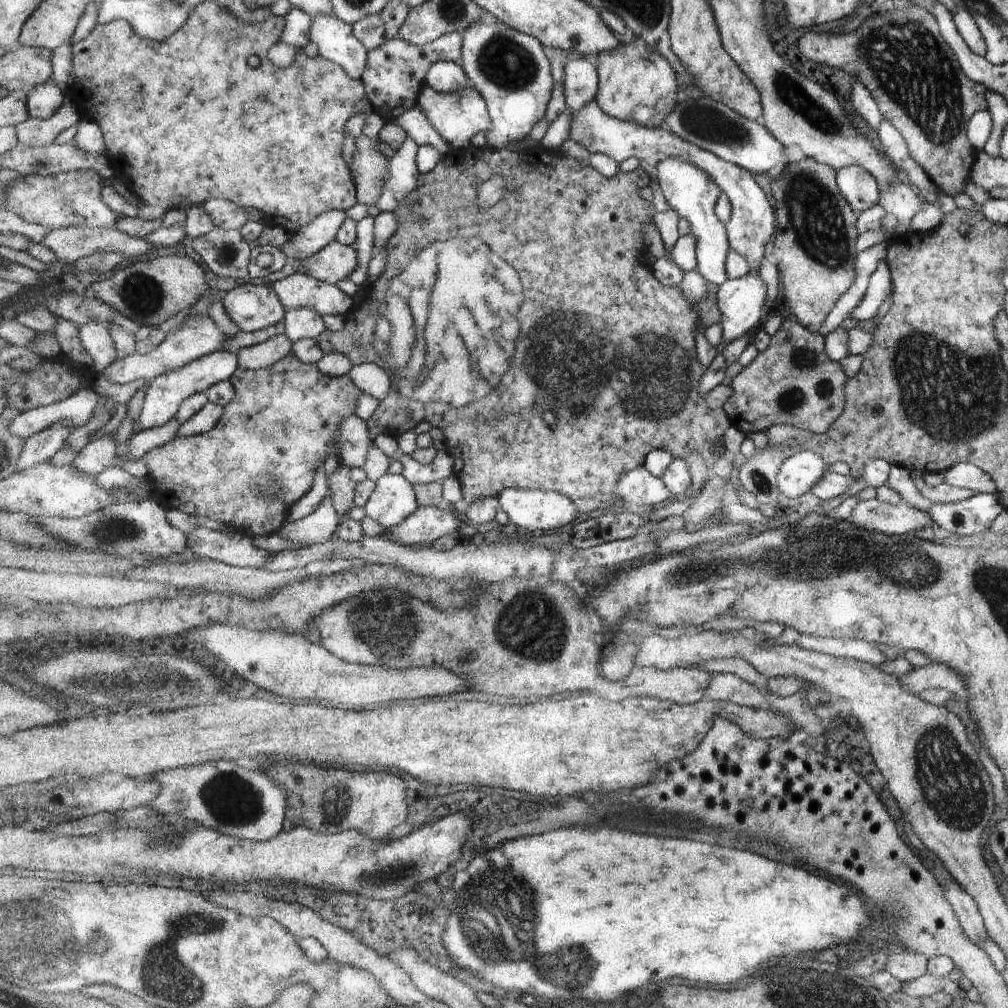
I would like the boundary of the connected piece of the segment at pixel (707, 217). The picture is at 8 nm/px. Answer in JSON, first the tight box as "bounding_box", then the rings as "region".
{"bounding_box":[657,159,729,285],"region":[[[667,159],[657,166],[658,183],[667,202],[677,211],[681,219],[687,219],[692,226],[692,234],[697,243],[697,272],[705,282],[723,285],[727,276],[723,268],[725,254],[729,248],[727,231],[724,224],[715,215],[716,198],[720,196],[719,187],[694,164],[681,159]]]}

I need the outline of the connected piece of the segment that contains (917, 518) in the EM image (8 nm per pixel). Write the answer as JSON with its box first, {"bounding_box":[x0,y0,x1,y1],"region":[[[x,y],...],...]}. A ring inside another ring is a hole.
{"bounding_box":[849,498,949,540],"region":[[[877,498],[859,501],[853,507],[849,521],[862,529],[886,535],[906,535],[929,530],[933,537],[937,534],[937,540],[949,536],[921,510],[921,506],[914,508],[903,501],[894,505]]]}

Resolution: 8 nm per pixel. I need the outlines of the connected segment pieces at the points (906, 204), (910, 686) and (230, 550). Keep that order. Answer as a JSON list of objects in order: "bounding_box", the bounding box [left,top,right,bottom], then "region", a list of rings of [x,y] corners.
[{"bounding_box":[878,182,924,234],"region":[[[897,182],[887,191],[880,192],[878,205],[898,220],[898,226],[893,230],[897,234],[905,234],[910,230],[911,218],[921,210],[924,202],[921,194],[915,194],[908,186]]]},{"bounding_box":[896,662,965,698],"region":[[[931,662],[922,667],[913,667],[907,674],[898,676],[896,681],[902,690],[912,695],[927,689],[945,689],[958,698],[965,692],[964,682],[957,673],[949,667]]]},{"bounding_box":[188,527,275,568],"region":[[[197,527],[188,532],[188,548],[200,558],[219,561],[236,567],[264,568],[266,562],[275,554],[255,548],[250,535],[238,532],[235,538],[229,535]]]}]

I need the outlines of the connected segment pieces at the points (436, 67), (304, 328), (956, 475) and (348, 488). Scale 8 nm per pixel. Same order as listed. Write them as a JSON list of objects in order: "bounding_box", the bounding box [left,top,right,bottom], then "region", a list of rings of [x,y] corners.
[{"bounding_box":[425,61,471,94],"region":[[[453,61],[435,63],[427,74],[425,84],[438,93],[453,94],[471,86],[470,80],[460,64]]]},{"bounding_box":[284,307,328,342],"region":[[[307,307],[287,311],[284,326],[286,335],[293,342],[318,339],[328,329],[324,318],[315,309]]]},{"bounding_box":[943,463,996,494],"region":[[[959,463],[948,468],[943,482],[952,487],[971,489],[979,493],[995,494],[996,488],[991,477],[971,463]]]},{"bounding_box":[330,464,358,522],"region":[[[339,464],[330,480],[332,501],[341,522],[356,505],[354,496],[358,484],[351,478],[349,467],[345,466],[345,464]]]}]

